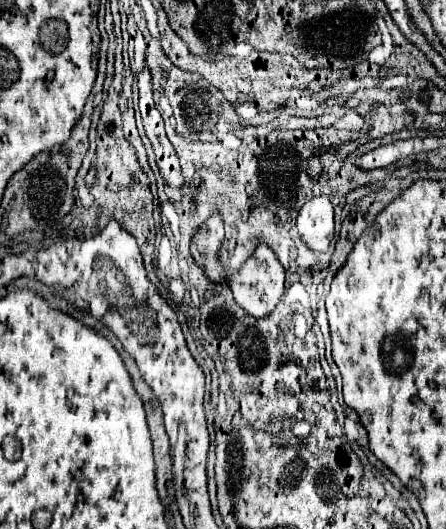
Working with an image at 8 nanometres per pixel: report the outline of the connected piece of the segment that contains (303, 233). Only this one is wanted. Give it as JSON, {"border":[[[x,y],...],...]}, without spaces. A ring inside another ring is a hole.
{"border":[[[311,198],[299,212],[297,230],[309,250],[313,250],[315,254],[325,254],[335,234],[333,206],[329,198]]]}

